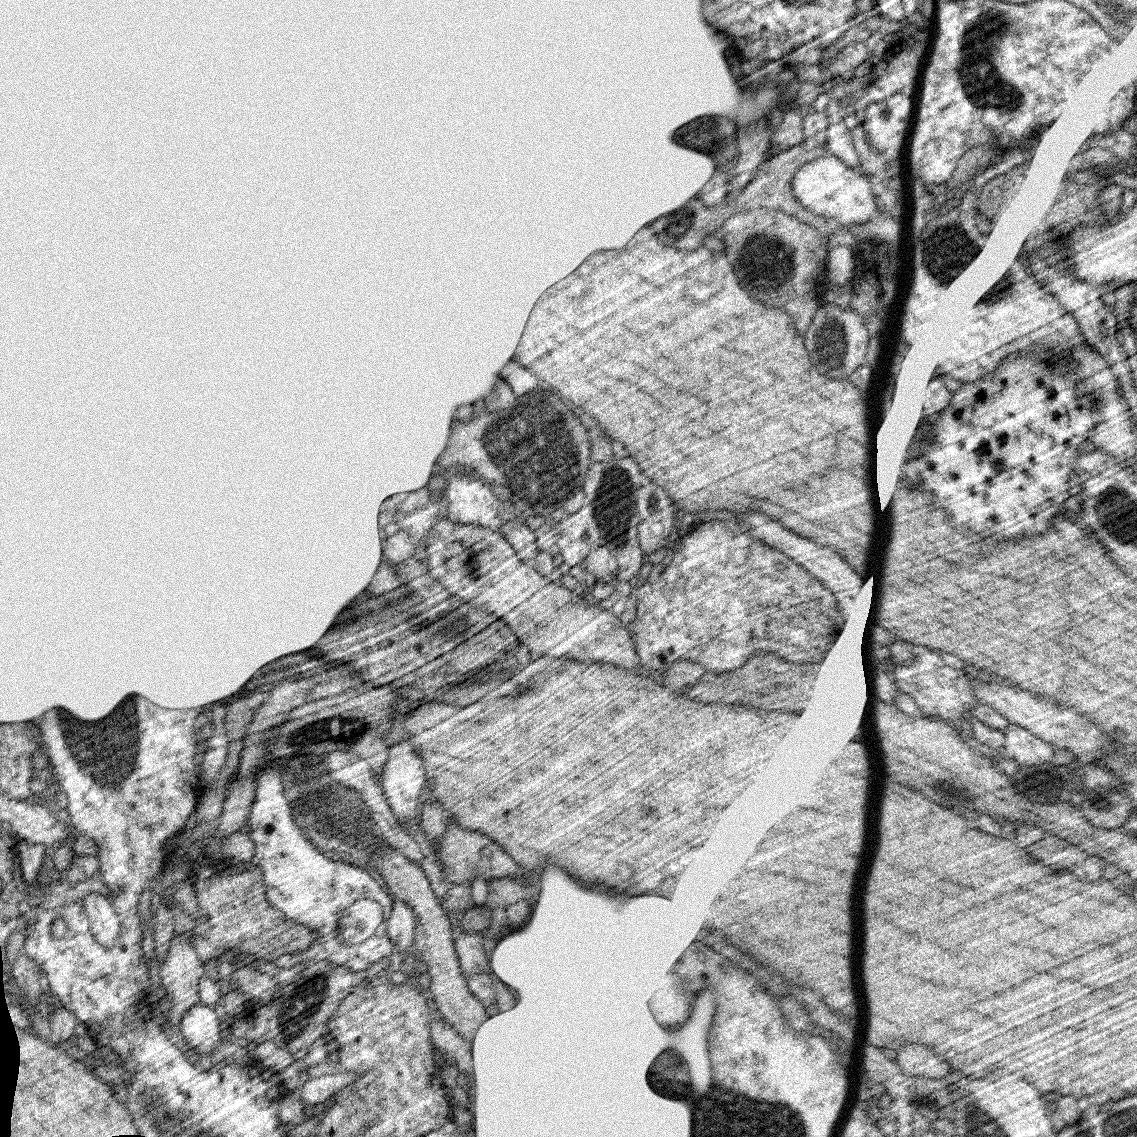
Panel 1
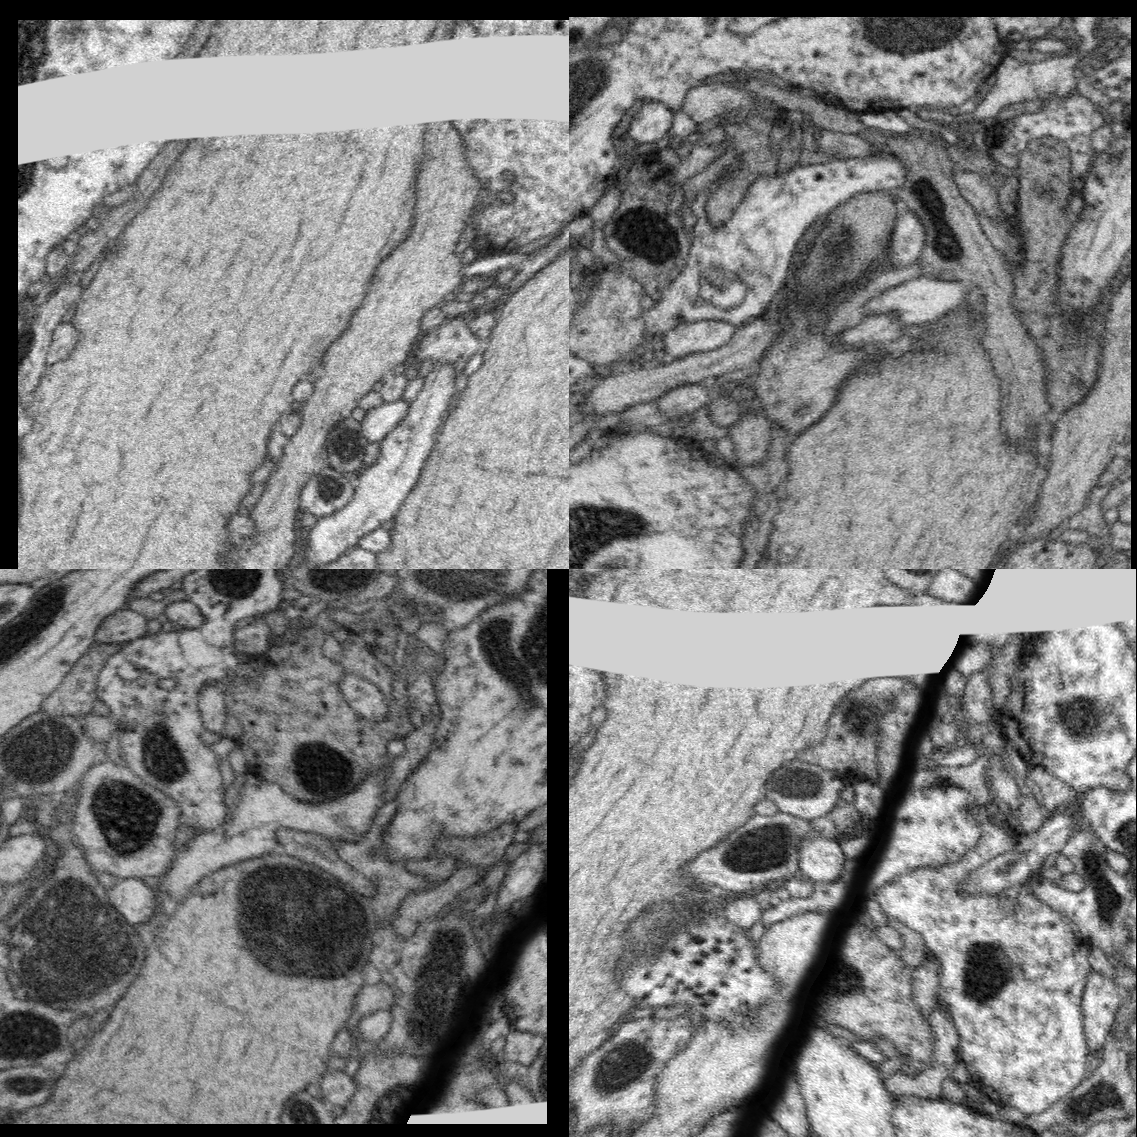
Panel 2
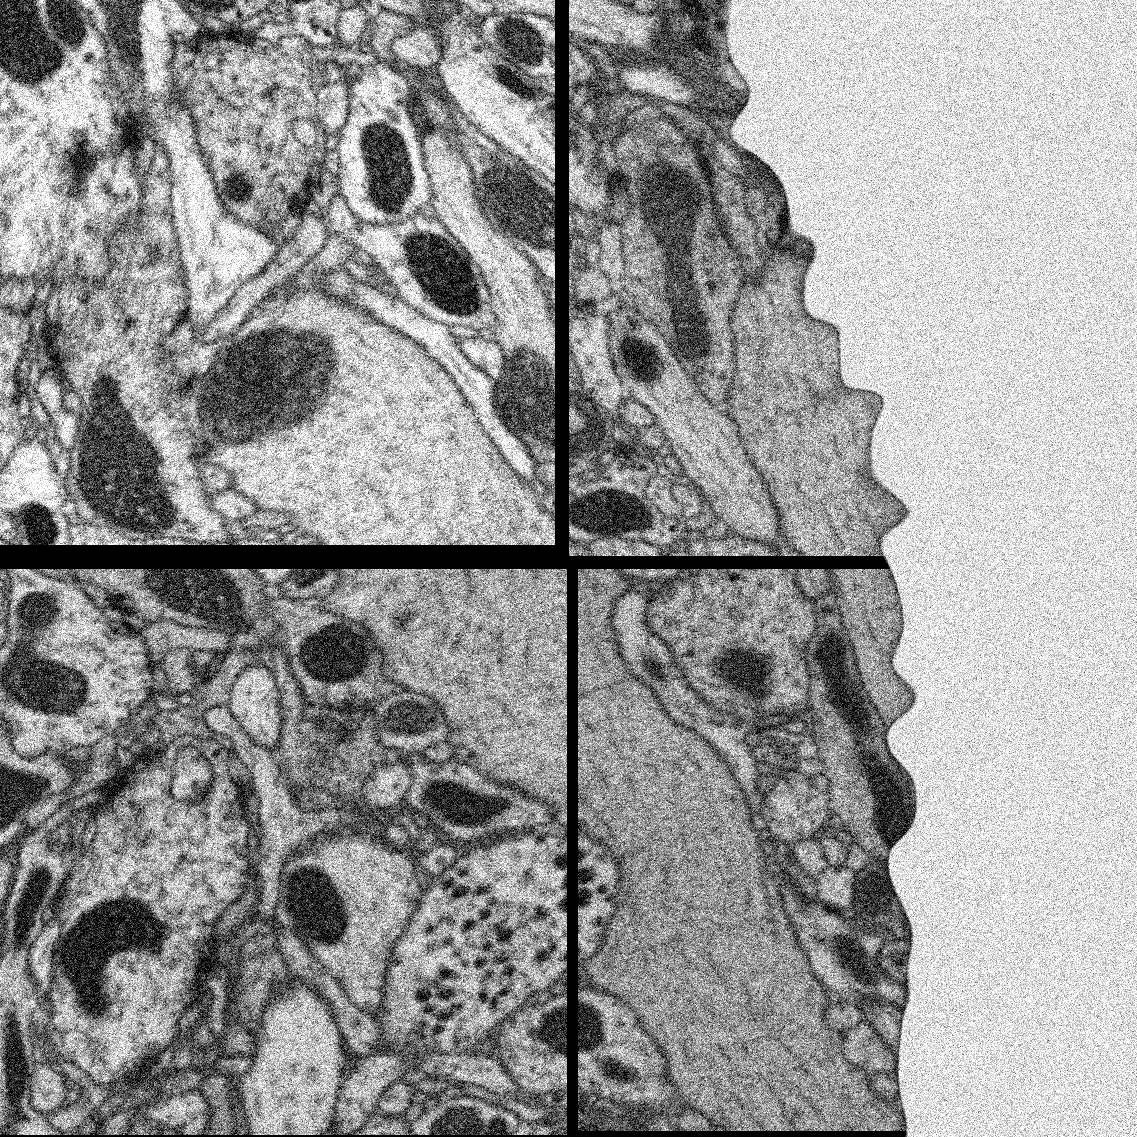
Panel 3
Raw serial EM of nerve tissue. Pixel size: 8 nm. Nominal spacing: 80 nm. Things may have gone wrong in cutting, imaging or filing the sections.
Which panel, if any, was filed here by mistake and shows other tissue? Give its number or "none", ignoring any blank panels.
none

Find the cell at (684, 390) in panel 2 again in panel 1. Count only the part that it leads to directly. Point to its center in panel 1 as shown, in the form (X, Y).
(473, 957)

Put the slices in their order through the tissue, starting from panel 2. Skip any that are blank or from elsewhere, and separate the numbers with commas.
2, 1, 3

